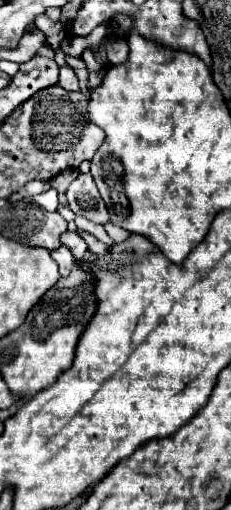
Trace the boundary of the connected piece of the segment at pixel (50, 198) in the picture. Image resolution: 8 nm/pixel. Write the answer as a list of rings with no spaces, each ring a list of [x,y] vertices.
[[[49,189],[49,191],[33,197],[33,201],[35,201],[37,205],[41,205],[43,209],[47,209],[47,211],[55,211],[57,205],[59,205],[59,201],[57,201],[57,191],[55,191],[55,189]]]

